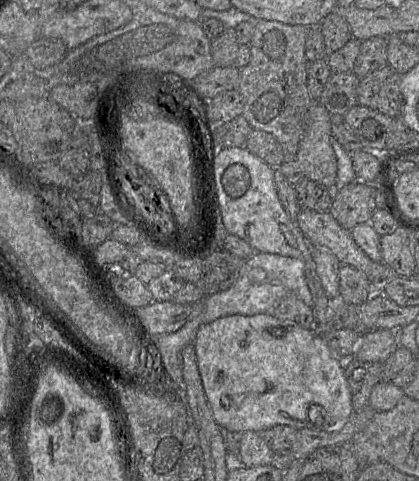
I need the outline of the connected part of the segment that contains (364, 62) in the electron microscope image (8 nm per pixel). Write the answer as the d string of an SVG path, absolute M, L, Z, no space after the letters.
M375 36L362 41L353 73L360 79L386 64L387 37Z

